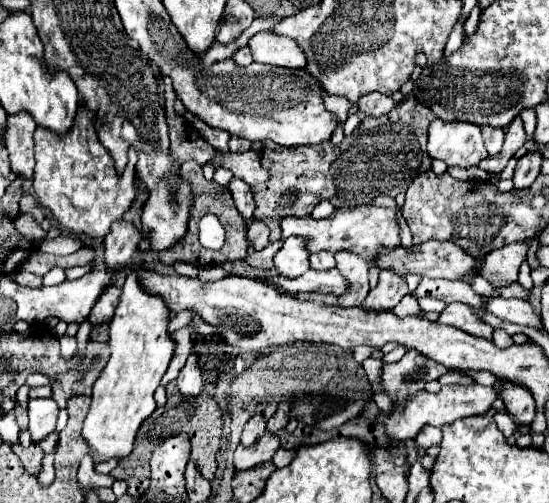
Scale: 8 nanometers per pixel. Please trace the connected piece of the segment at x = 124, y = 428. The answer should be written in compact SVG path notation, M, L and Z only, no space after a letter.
M135 266L127 274L121 300L111 318L107 342L111 356L101 376L93 384L91 408L83 424L83 438L91 446L93 462L125 458L133 450L135 434L141 422L155 410L153 392L159 386L159 380L165 374L177 346L169 334L171 310L167 308L165 298L159 294L149 294L141 286L137 270L141 268Z

